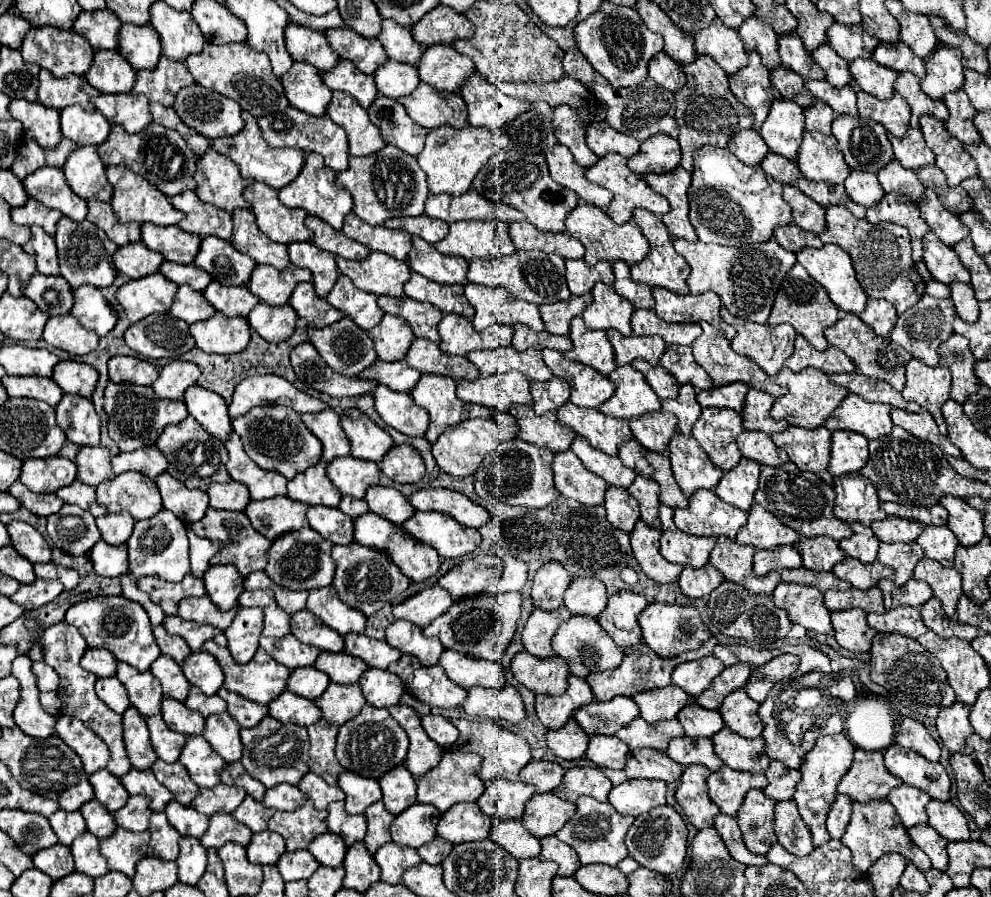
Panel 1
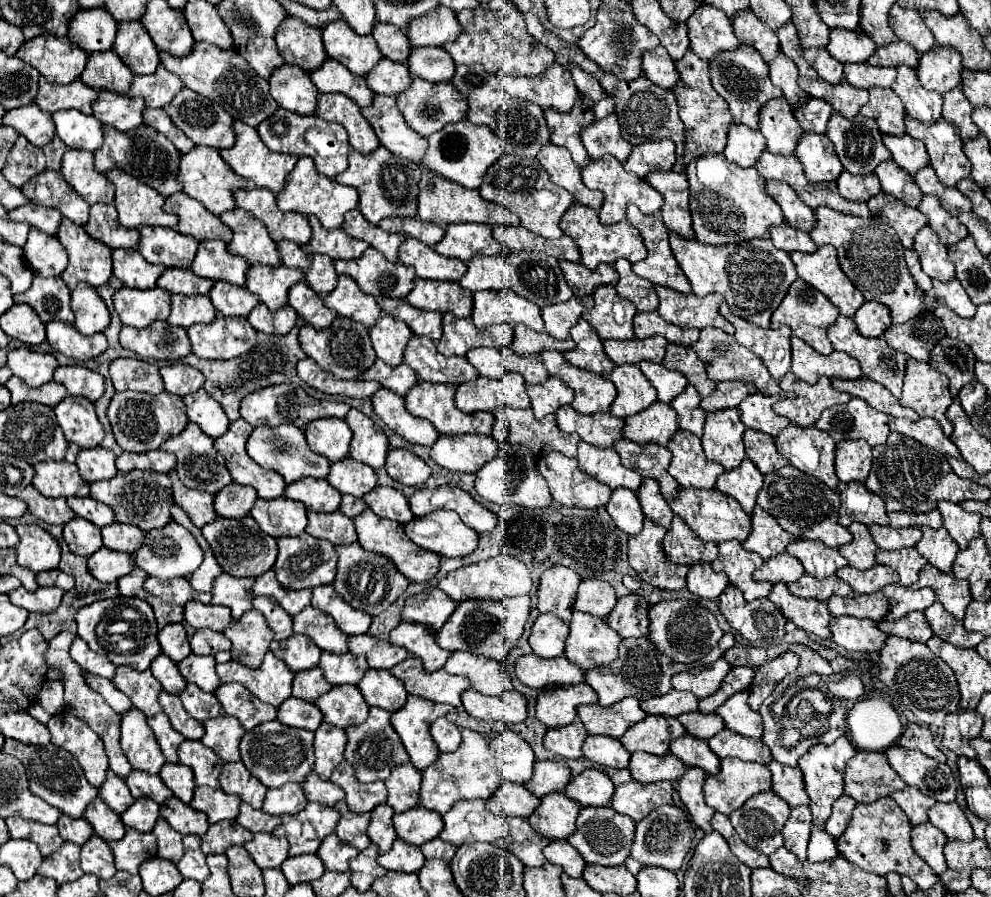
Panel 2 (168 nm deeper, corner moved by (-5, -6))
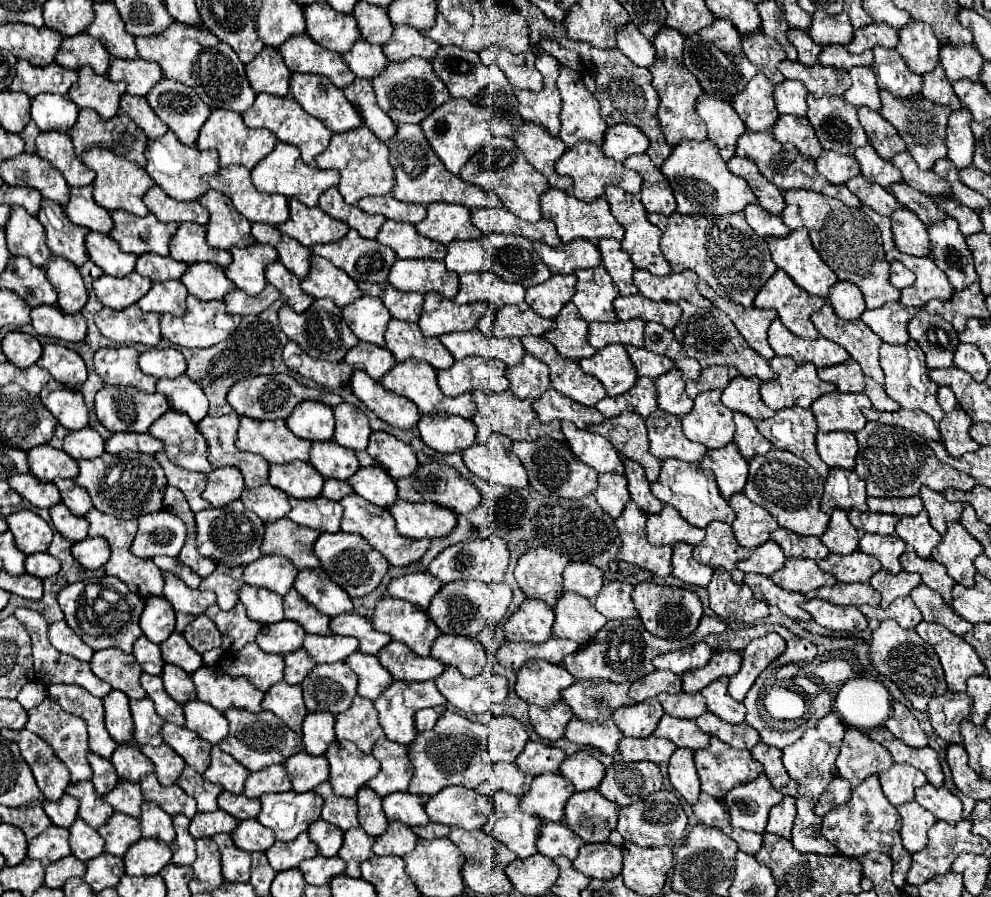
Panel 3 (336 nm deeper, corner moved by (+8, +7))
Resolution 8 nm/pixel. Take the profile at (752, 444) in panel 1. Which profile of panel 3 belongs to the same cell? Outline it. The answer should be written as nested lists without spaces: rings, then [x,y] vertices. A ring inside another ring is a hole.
[[[735,414],[733,422],[737,426],[733,442],[739,446],[739,452],[745,456],[745,460],[757,456],[757,454],[767,454],[771,450],[771,442],[767,442],[767,438],[763,438],[757,432],[757,426],[753,424],[753,420],[745,414]]]

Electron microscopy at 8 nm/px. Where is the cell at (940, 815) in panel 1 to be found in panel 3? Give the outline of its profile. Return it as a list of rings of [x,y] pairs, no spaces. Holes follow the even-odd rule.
[[[927,782],[915,790],[915,800],[937,820],[945,820],[949,824],[957,824],[963,820],[963,802],[945,786],[935,788]]]

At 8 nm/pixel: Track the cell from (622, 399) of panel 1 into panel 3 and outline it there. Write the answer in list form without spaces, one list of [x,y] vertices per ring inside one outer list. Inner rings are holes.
[[[621,344],[601,348],[595,356],[579,360],[579,366],[585,374],[595,376],[605,386],[607,396],[625,394],[637,382],[635,366]]]

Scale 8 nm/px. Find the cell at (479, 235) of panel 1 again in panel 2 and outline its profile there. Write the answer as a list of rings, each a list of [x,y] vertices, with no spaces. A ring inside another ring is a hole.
[[[454,223],[446,227],[444,239],[434,247],[444,257],[454,257],[468,263],[476,255],[504,255],[506,249],[494,239],[492,225],[478,223]]]

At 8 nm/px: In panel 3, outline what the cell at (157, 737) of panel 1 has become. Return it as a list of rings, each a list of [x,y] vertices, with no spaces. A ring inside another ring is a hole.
[[[143,698],[143,700],[131,700],[131,714],[135,720],[135,728],[133,728],[133,738],[137,744],[151,744],[151,746],[159,746],[163,744],[161,738],[161,726],[163,726],[163,718],[157,716],[153,700],[151,698]]]

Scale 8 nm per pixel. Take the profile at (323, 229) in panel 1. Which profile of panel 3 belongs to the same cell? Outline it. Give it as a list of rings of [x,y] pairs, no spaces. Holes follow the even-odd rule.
[[[289,198],[289,220],[277,226],[283,234],[295,238],[301,246],[329,244],[341,240],[349,226],[327,216],[321,208],[307,208],[297,198]]]

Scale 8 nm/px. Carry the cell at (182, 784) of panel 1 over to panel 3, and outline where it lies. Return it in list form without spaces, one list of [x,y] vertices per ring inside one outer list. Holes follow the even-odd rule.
[[[145,744],[141,746],[141,752],[155,764],[155,772],[163,786],[175,784],[175,780],[181,776],[185,768],[185,762],[181,760],[181,756],[177,756],[167,744],[161,744],[157,748]]]

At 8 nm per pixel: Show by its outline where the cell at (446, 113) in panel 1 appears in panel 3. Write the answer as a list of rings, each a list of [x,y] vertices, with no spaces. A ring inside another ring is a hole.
[[[411,58],[403,62],[389,62],[383,74],[373,78],[373,90],[377,96],[377,102],[381,110],[389,114],[389,118],[401,126],[401,124],[419,124],[423,118],[427,118],[437,106],[449,100],[447,86],[437,78],[437,74],[431,68],[429,60]]]

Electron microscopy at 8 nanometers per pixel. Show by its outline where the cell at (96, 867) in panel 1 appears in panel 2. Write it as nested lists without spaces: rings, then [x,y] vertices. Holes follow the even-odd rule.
[[[92,835],[84,845],[80,853],[80,863],[84,873],[92,873],[98,879],[110,879],[116,873],[114,867],[114,857],[104,839],[98,835]]]

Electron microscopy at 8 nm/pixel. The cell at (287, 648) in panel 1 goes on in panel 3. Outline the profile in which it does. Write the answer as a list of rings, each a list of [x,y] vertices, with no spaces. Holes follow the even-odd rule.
[[[281,620],[277,624],[265,624],[259,630],[255,642],[263,652],[287,654],[303,648],[303,640],[305,640],[305,630],[303,626],[299,626],[299,622]]]

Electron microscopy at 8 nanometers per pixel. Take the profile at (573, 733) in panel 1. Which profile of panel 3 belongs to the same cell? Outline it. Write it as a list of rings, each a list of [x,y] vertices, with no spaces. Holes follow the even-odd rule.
[[[557,702],[555,706],[549,706],[549,708],[529,706],[529,720],[535,732],[545,740],[561,738],[571,718],[573,718],[573,710],[565,702]]]

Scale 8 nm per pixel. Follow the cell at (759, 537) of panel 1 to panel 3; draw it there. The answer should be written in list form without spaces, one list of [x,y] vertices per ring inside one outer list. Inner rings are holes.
[[[743,492],[733,494],[729,498],[729,506],[735,510],[735,520],[731,524],[735,540],[743,548],[757,548],[763,542],[769,540],[769,534],[777,530],[777,522],[771,518],[771,514],[751,502]]]

